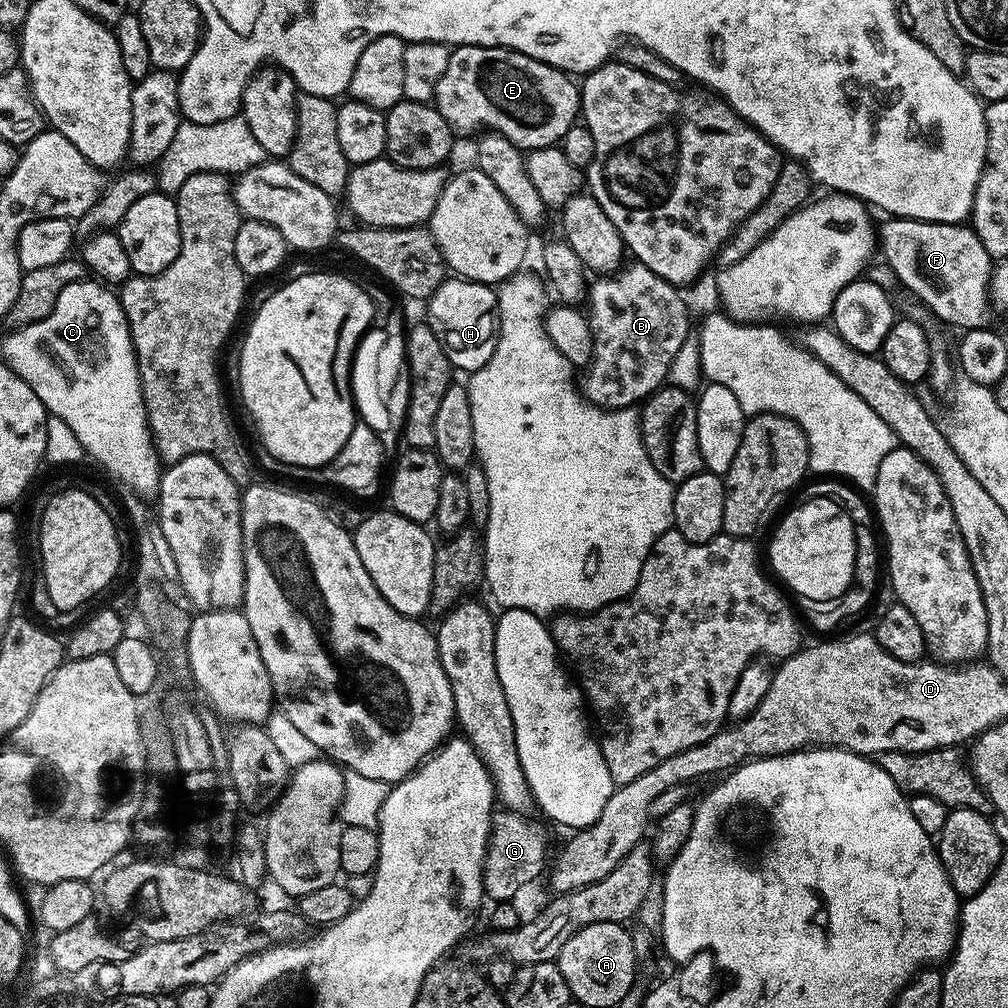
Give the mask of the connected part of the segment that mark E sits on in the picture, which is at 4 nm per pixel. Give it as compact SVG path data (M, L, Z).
M463 46L457 47L455 51L448 57L448 65L442 74L442 78L438 78L438 86L436 87L436 94L434 97L434 106L442 114L442 118L446 118L446 122L457 133L460 132L476 132L475 134L483 133L487 130L489 133L505 136L508 141L515 144L521 150L531 150L534 148L551 148L559 145L565 134L571 130L572 125L577 123L578 117L581 115L580 111L580 90L575 80L569 73L560 72L556 68L551 68L548 64L538 62L529 56L523 56L517 52L509 52L507 48L465 48Z

